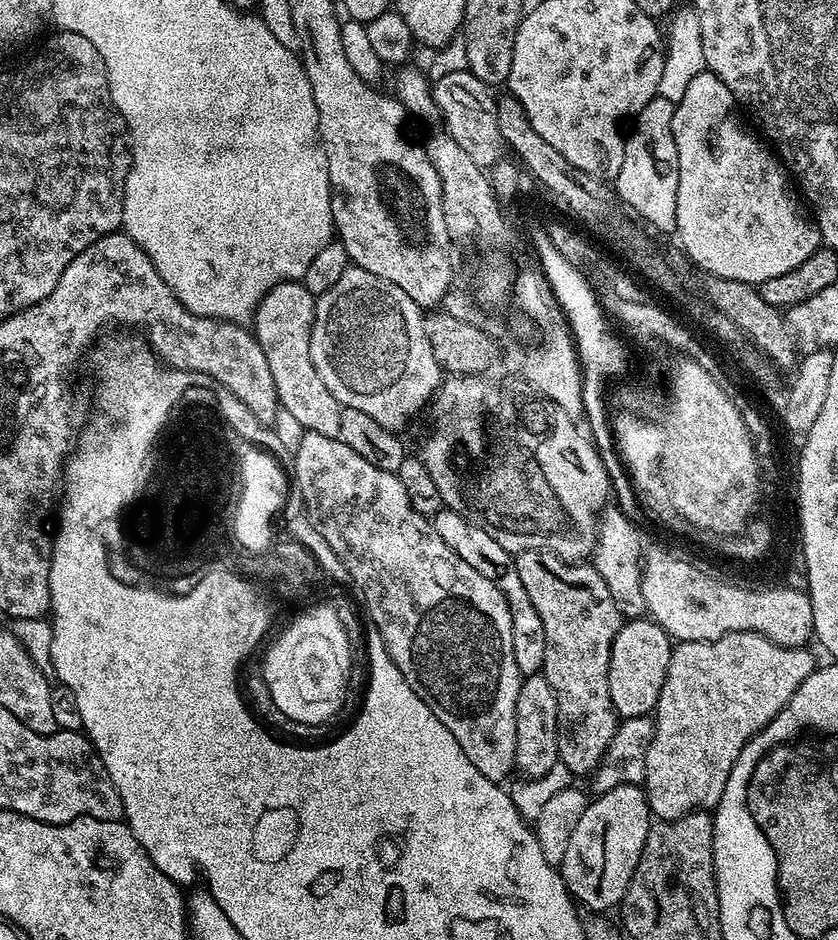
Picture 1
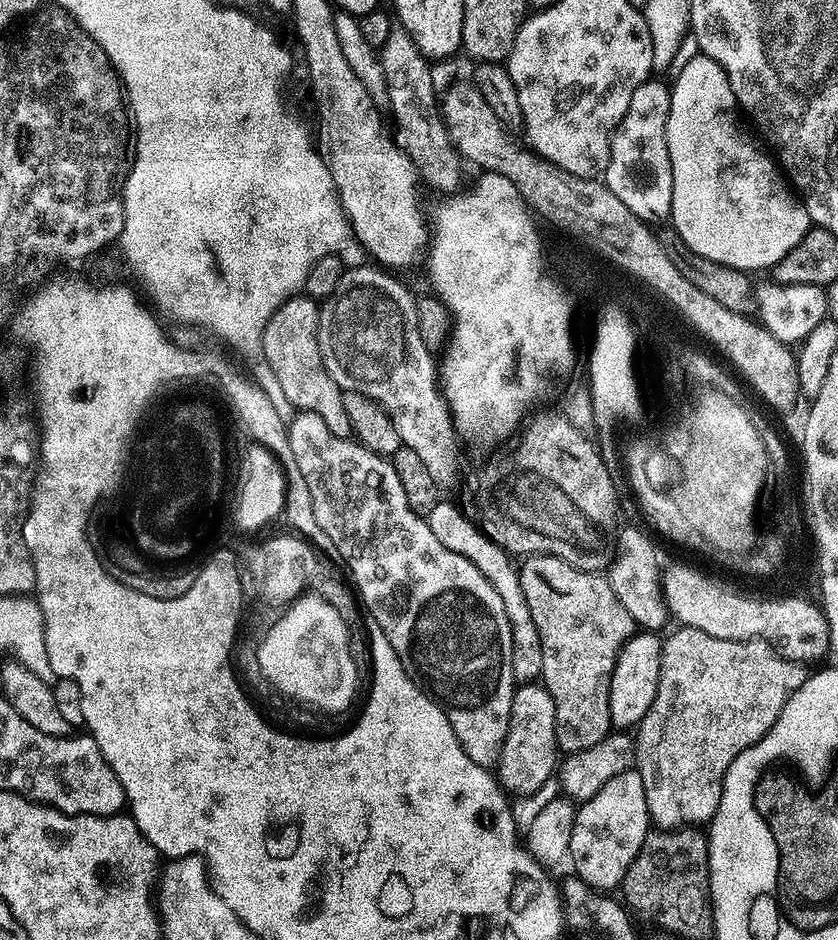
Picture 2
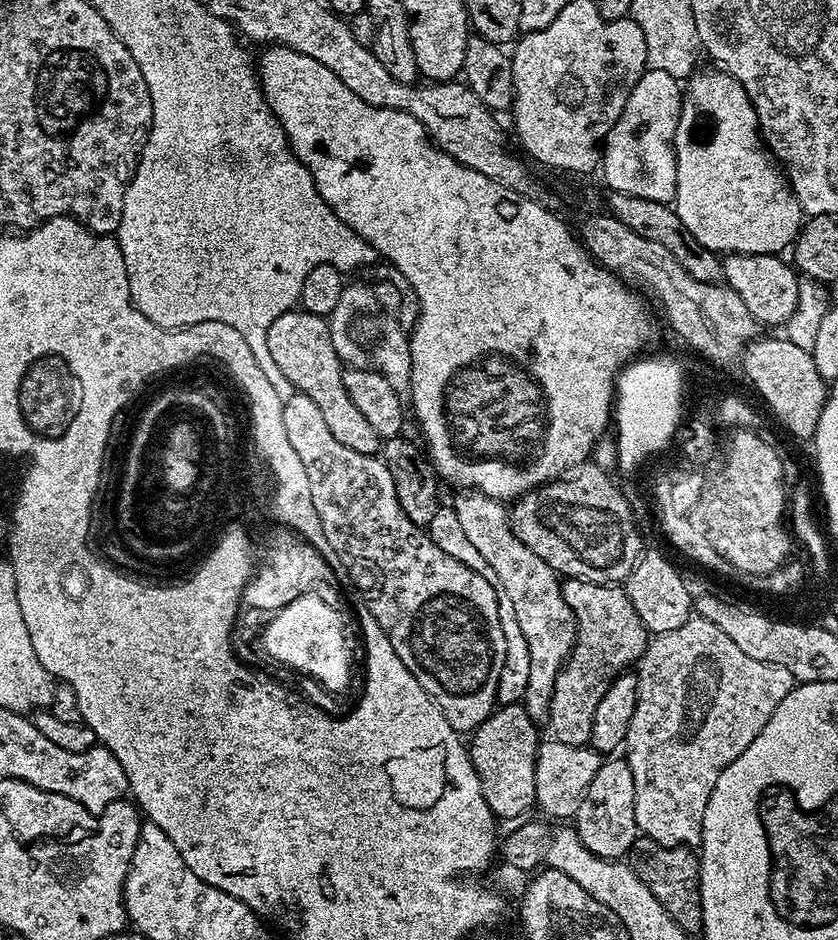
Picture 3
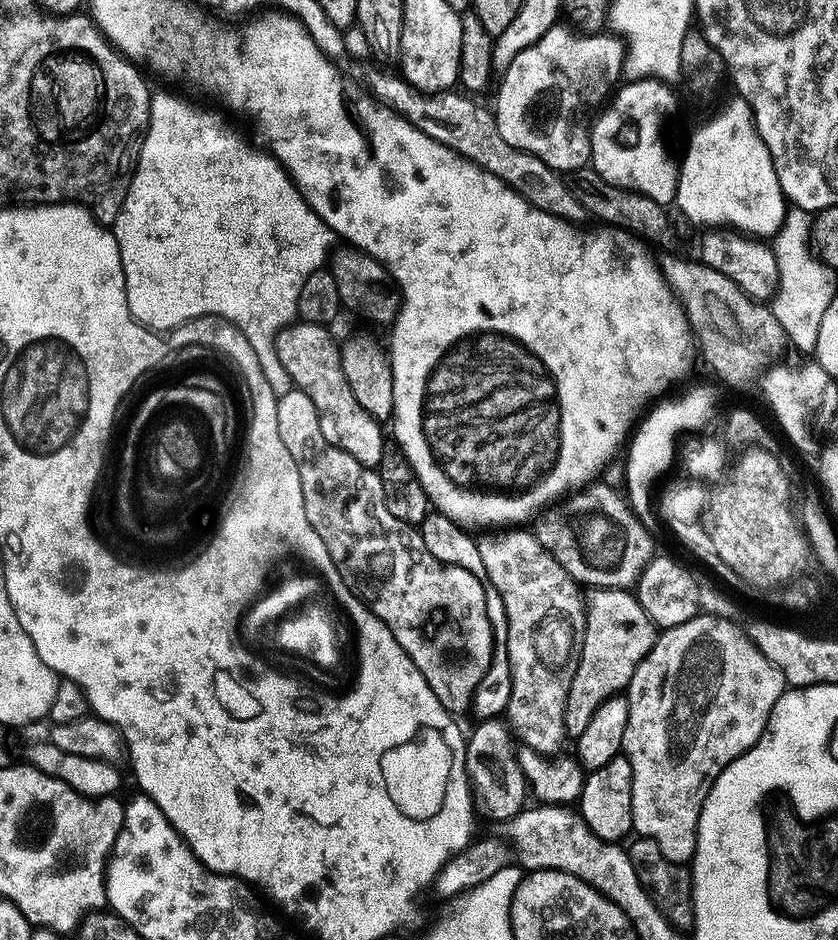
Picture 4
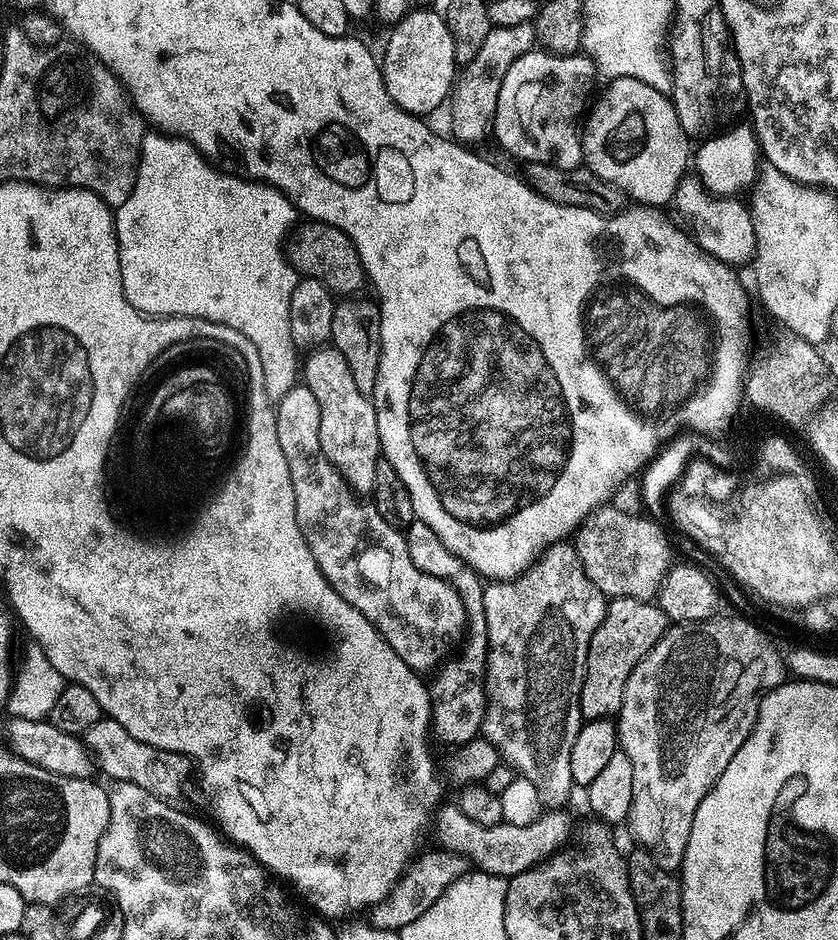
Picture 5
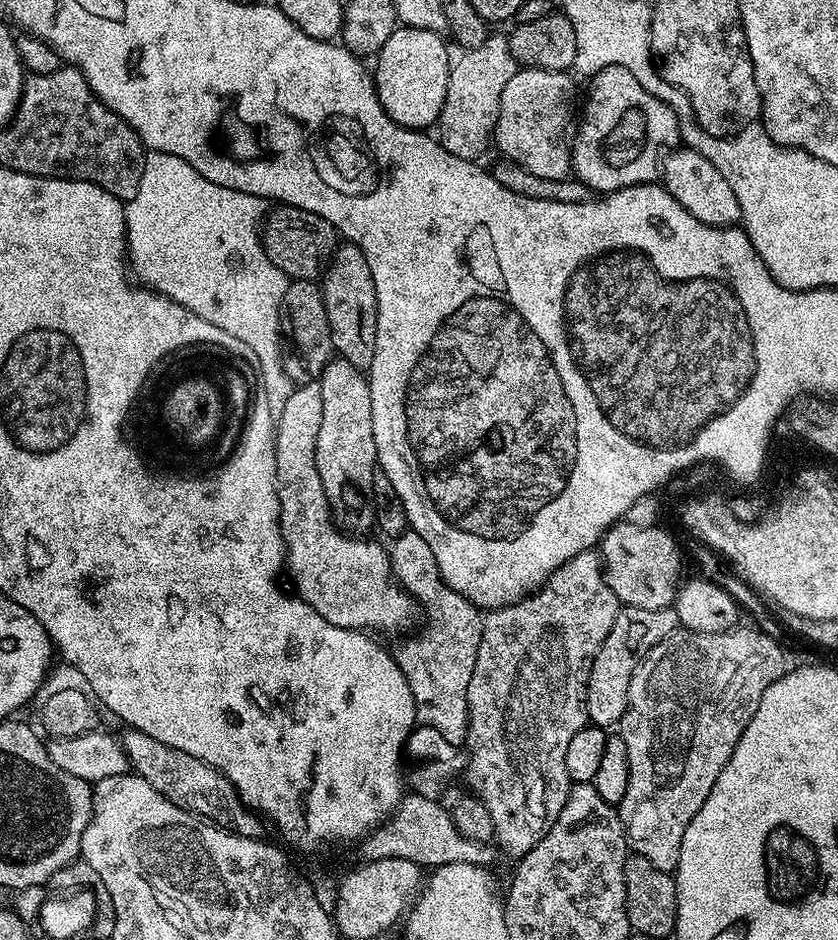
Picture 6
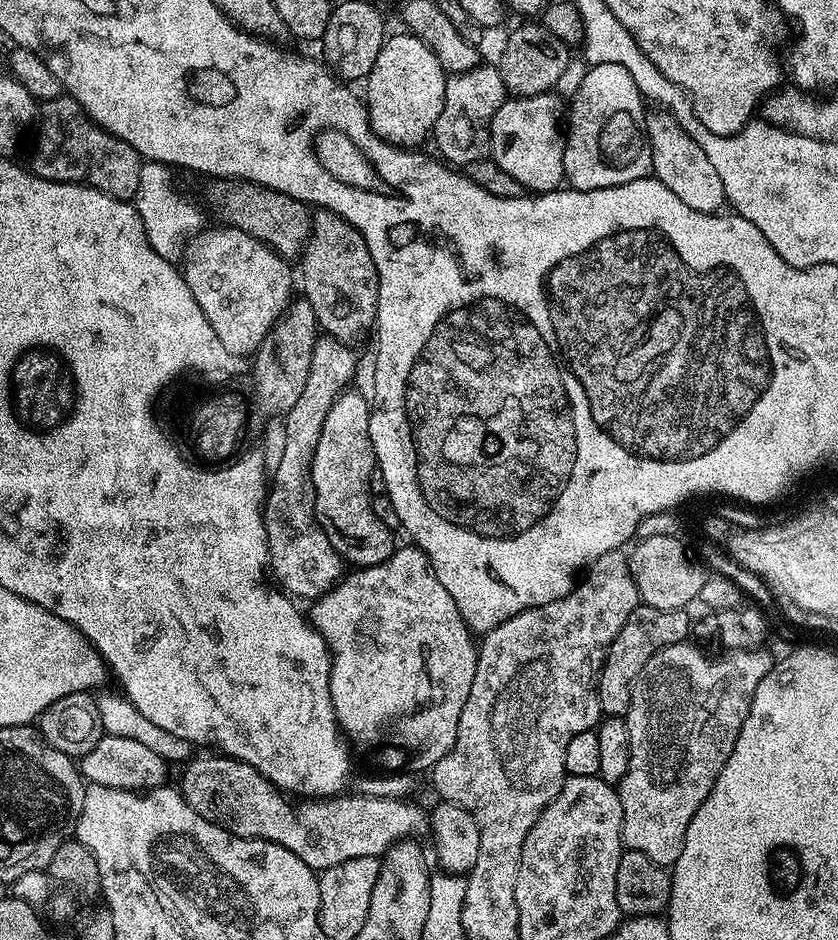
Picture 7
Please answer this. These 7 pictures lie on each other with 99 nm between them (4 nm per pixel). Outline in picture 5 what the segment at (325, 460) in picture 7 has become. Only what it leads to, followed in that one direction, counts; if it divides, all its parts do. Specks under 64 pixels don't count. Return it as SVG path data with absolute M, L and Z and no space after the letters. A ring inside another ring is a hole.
M317 346L307 353L302 360L302 384L314 394L318 402L320 415L320 445L322 454L344 475L344 481L357 494L371 493L374 486L374 474L378 474L378 462L382 459L380 439L378 438L378 418L375 403L358 390L354 377L350 374L350 365L342 354L331 346Z

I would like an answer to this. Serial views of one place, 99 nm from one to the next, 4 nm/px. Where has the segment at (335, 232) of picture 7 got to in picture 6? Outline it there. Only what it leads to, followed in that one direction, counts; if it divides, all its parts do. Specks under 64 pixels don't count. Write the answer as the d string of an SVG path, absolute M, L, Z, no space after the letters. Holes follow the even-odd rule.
M341 243L322 273L322 291L326 302L326 318L330 318L330 334L335 355L350 366L367 370L374 362L376 345L376 291L370 274L370 262L357 244Z

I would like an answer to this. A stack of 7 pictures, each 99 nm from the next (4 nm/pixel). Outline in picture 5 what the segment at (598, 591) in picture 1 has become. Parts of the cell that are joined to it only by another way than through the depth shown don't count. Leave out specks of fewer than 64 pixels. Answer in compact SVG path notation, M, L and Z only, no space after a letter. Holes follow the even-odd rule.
M618 596L608 600L608 613L602 618L586 658L584 681L580 691L580 714L585 721L615 717L626 694L626 682L642 658L668 631L670 621L659 604Z

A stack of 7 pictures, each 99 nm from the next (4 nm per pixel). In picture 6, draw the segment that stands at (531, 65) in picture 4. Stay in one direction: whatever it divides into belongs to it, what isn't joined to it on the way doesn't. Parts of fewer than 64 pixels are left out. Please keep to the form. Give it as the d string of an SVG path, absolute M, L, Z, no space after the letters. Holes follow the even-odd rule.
M524 66L502 90L495 147L500 147L507 159L540 178L564 180L572 172L570 129L578 112L578 100L576 104L576 84L570 77L568 72Z

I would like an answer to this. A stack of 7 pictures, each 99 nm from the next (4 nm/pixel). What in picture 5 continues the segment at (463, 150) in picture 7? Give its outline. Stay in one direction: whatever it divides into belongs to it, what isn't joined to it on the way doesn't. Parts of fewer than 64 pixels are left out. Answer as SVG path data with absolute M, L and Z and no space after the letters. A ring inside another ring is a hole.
M532 24L492 27L490 34L486 34L486 42L482 42L482 50L474 54L469 64L463 65L450 93L453 132L451 135L457 141L472 146L475 145L475 140L480 140L484 135L492 132L492 123L498 106L498 90L502 90L502 78L506 78L506 70L510 70L512 63L522 58L522 54L533 51L536 43L536 30Z

